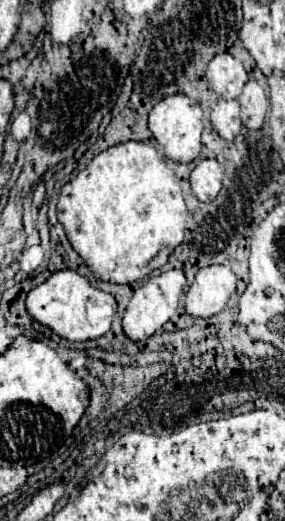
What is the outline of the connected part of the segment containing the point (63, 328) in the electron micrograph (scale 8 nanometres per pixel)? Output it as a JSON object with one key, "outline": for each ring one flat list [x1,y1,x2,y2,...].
{"outline":[[59,270,49,280,33,288,27,296,27,312,41,324,49,326,61,338,71,342,83,342,99,338,111,330,111,322,117,312,117,300,89,284,85,276,75,270]]}

